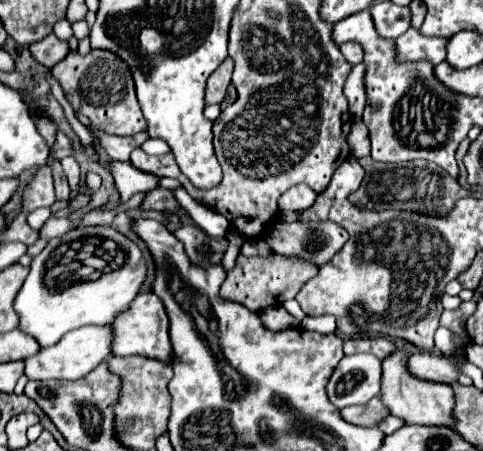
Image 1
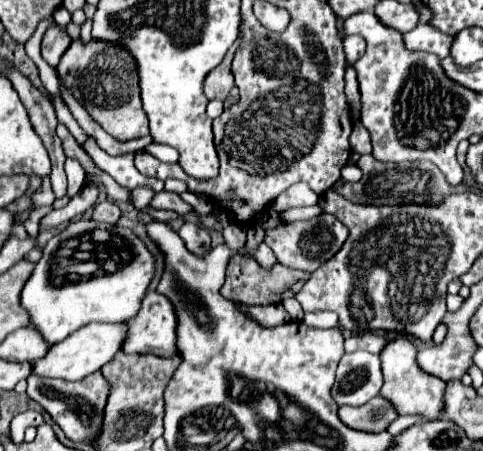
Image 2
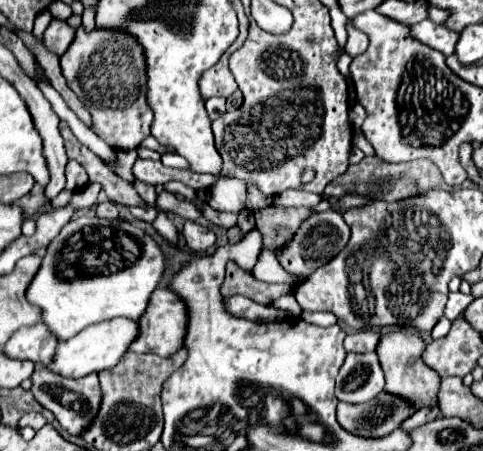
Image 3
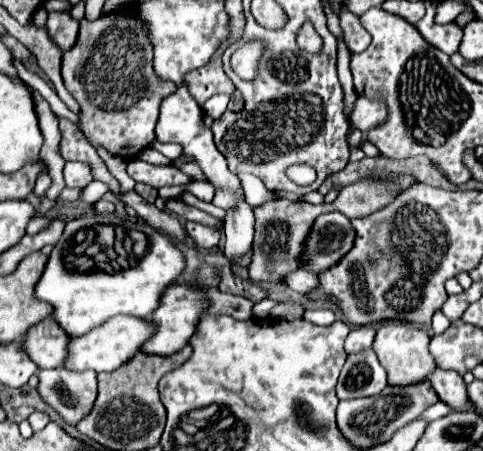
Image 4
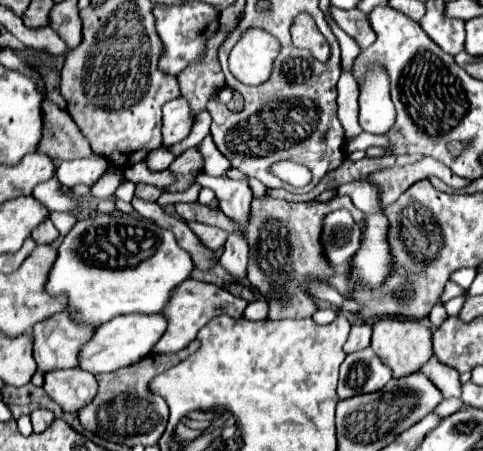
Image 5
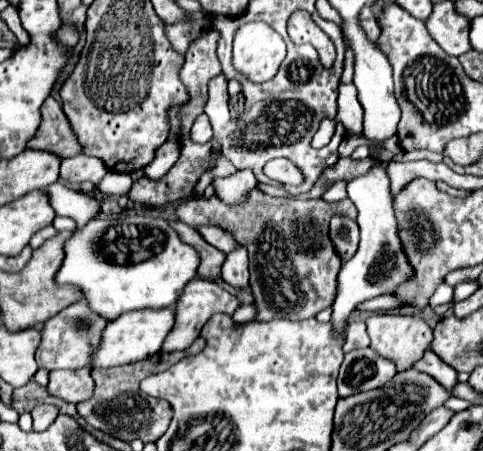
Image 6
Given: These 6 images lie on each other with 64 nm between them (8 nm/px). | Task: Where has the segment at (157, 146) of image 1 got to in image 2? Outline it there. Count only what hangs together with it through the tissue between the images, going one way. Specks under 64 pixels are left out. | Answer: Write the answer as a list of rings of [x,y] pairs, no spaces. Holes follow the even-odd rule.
[[[152,142],[152,144],[148,144],[144,150],[146,150],[148,154],[152,154],[152,156],[156,156],[156,158],[162,160],[162,162],[178,162],[178,152],[172,150],[170,146],[166,146],[166,144],[156,144],[156,142]]]

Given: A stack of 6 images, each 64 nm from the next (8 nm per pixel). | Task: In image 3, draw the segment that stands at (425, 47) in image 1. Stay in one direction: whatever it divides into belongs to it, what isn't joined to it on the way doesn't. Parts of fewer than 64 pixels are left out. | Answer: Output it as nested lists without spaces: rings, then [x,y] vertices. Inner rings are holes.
[[[428,18],[418,22],[418,24],[414,24],[410,30],[412,30],[412,38],[414,40],[418,40],[418,42],[422,42],[422,44],[438,50],[438,52],[442,52],[444,56],[450,56],[454,52],[456,42],[458,42],[458,34],[456,32],[448,30],[446,26],[434,24]]]

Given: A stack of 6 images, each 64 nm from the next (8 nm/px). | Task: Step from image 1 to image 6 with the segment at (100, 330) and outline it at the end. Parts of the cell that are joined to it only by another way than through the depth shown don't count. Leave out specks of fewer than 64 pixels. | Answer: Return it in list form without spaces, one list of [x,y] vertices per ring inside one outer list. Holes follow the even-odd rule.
[[[160,308],[160,310],[134,310],[118,316],[112,320],[100,338],[100,344],[92,352],[90,368],[112,368],[112,366],[124,366],[138,360],[144,360],[146,356],[152,356],[160,350],[166,334],[174,326],[174,310],[172,308]]]

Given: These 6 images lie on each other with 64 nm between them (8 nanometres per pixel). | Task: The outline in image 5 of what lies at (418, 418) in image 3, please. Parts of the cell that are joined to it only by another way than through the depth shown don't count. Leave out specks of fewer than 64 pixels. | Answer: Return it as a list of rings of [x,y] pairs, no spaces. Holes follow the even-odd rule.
[[[450,398],[450,400],[442,400],[436,408],[434,408],[434,414],[438,414],[440,418],[446,418],[450,414],[454,414],[456,410],[462,408],[462,400],[456,400],[456,398]]]

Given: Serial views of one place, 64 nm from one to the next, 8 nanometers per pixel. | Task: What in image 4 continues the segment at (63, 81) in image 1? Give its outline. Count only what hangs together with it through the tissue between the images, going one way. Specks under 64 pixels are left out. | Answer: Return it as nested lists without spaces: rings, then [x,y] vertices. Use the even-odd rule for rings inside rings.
[[[114,12],[96,22],[80,20],[78,40],[62,56],[62,78],[82,108],[80,122],[86,138],[124,160],[136,158],[154,140],[160,100],[176,90],[172,84],[156,78],[148,32],[132,12],[128,16],[126,12]]]

